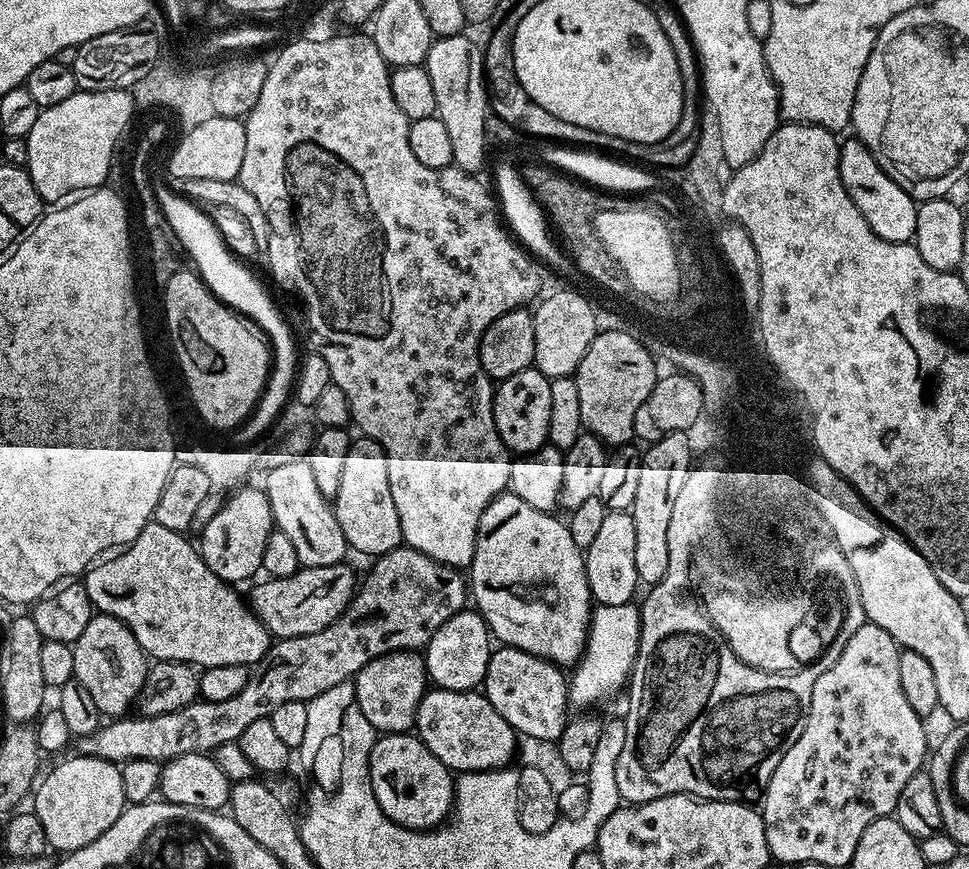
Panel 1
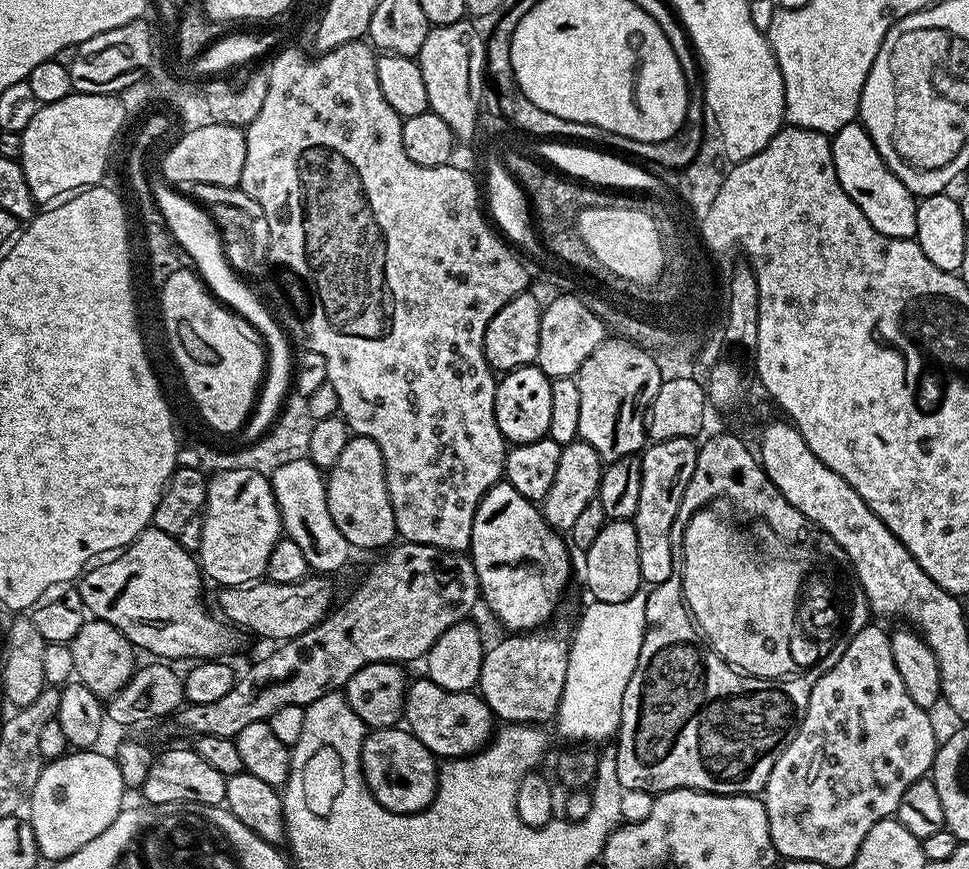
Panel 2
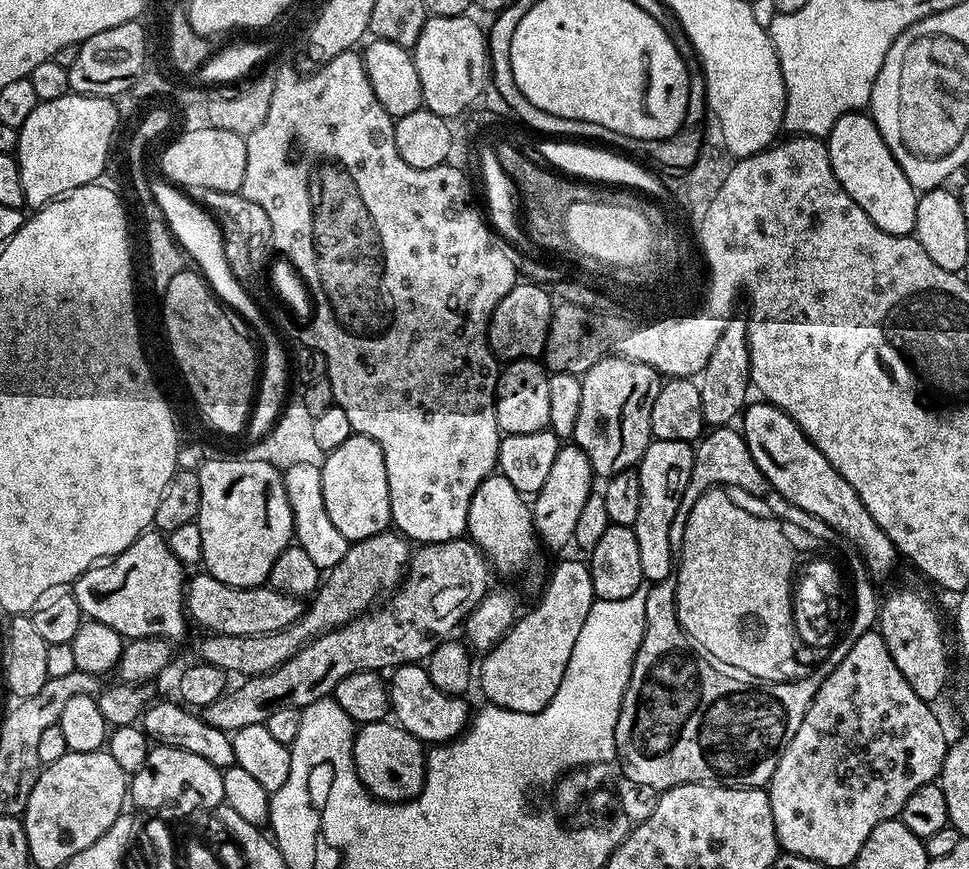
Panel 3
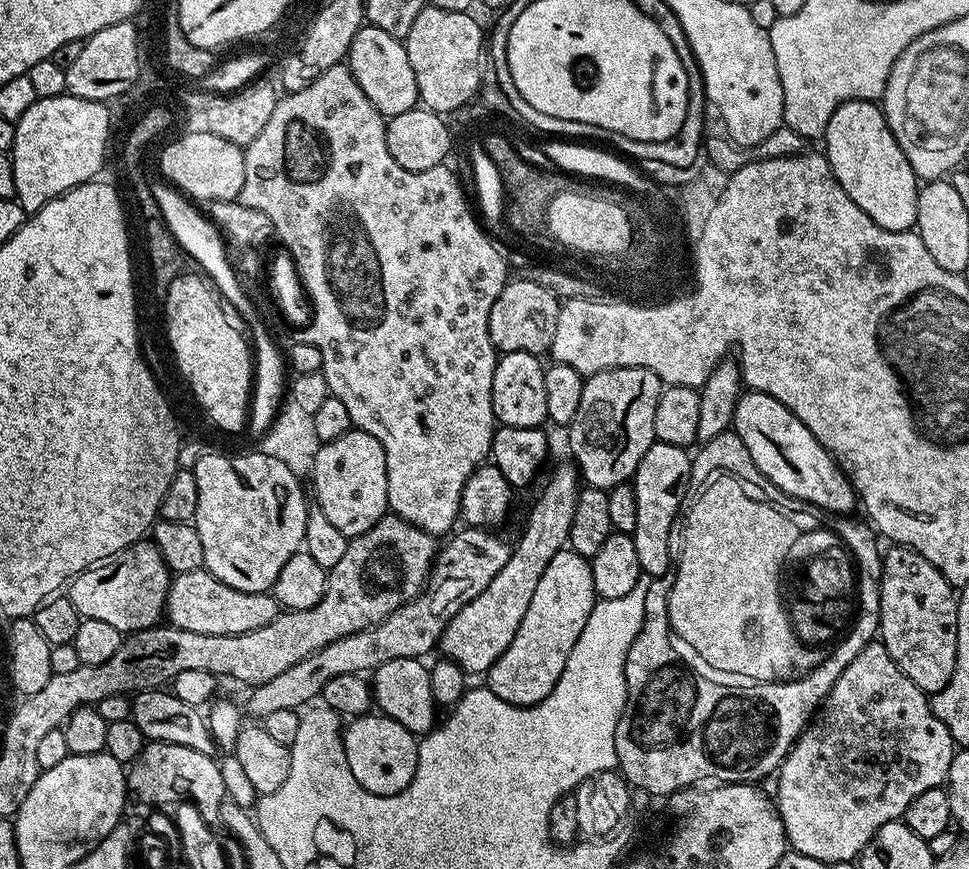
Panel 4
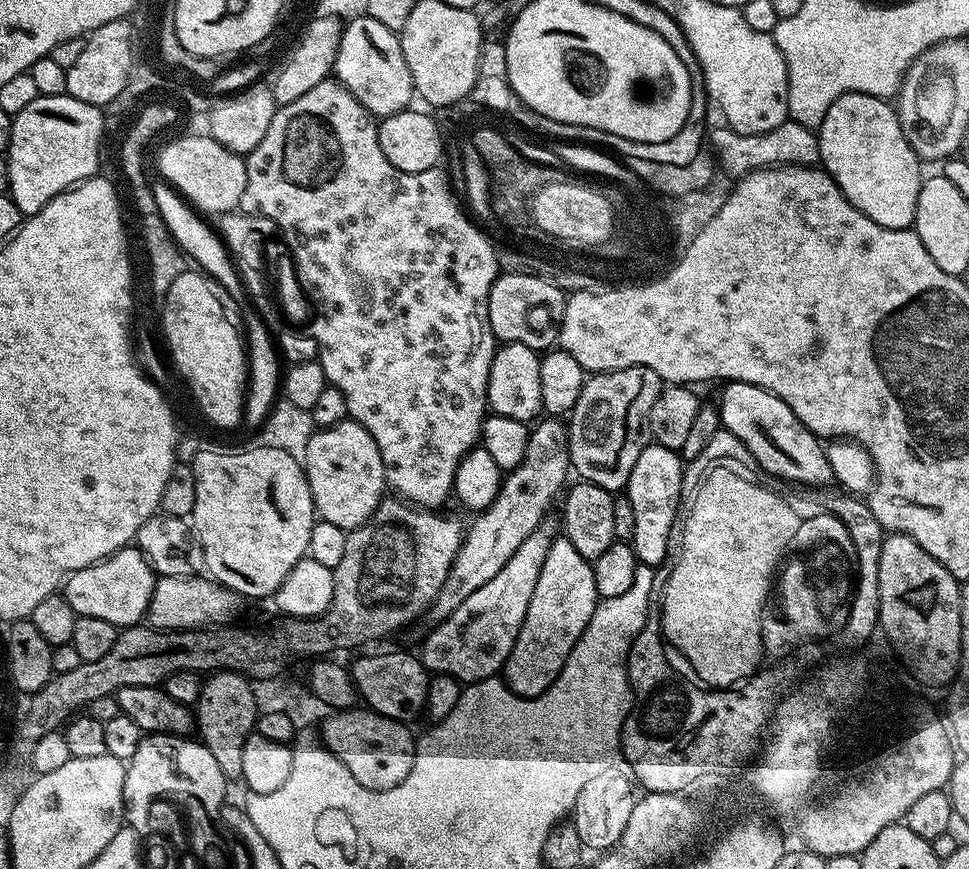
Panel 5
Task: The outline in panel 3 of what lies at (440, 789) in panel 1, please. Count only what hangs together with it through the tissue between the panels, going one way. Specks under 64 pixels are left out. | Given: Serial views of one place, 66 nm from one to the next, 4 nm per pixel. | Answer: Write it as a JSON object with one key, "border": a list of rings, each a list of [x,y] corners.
{"border":[[[382,719],[373,724],[359,725],[356,737],[352,739],[352,757],[364,788],[378,800],[399,804],[401,800],[415,800],[422,790],[426,767],[425,745],[395,722]]]}

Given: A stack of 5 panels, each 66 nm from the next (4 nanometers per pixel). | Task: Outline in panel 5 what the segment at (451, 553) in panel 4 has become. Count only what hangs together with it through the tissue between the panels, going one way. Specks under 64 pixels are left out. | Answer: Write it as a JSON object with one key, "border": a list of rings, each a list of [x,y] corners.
{"border":[[[544,418],[535,427],[528,434],[526,458],[522,458],[519,466],[503,477],[500,493],[489,508],[479,513],[469,528],[467,525],[444,588],[431,606],[433,621],[444,620],[459,604],[466,602],[466,598],[470,598],[478,586],[486,586],[486,582],[490,582],[490,578],[494,578],[494,574],[498,574],[498,570],[502,570],[502,566],[514,558],[514,550],[518,550],[518,546],[522,546],[522,542],[526,542],[526,538],[530,538],[530,534],[545,523],[547,516],[544,515],[551,510],[552,503],[561,499],[569,483],[568,472],[570,476],[572,468],[568,449],[569,425],[560,418]]]}

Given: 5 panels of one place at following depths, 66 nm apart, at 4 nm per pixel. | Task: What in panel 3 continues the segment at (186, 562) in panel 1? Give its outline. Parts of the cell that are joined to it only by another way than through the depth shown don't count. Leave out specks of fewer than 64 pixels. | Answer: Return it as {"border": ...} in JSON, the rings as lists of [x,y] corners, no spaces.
{"border":[[[155,530],[143,532],[129,548],[122,550],[110,562],[101,562],[84,571],[71,585],[71,592],[76,595],[76,601],[81,613],[89,620],[97,620],[110,630],[114,630],[122,638],[128,640],[149,640],[158,638],[175,642],[184,636],[186,625],[186,609],[184,607],[184,590],[186,587],[185,565],[171,552],[167,539]]]}

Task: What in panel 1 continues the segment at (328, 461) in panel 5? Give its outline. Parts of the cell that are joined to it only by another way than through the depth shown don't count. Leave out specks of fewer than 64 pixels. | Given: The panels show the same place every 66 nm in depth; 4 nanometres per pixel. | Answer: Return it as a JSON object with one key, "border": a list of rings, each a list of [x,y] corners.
{"border":[[[367,438],[353,439],[342,462],[342,479],[338,485],[338,494],[334,498],[338,526],[342,526],[342,534],[349,549],[353,553],[361,552],[369,558],[401,547],[404,538],[402,526],[398,522],[398,510],[394,506],[394,497],[390,494],[390,477],[386,471],[387,457],[378,442]]]}

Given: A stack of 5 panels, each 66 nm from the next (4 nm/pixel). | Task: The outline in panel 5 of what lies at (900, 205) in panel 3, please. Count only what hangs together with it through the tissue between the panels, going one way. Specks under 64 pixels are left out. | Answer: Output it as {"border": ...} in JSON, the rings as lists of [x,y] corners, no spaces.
{"border":[[[857,92],[842,94],[832,103],[830,110],[826,110],[826,118],[822,118],[818,135],[820,164],[825,172],[831,174],[844,197],[858,211],[878,222],[878,226],[887,228],[908,228],[915,221],[916,203],[922,183],[922,161],[910,146],[900,125],[899,115],[887,99]]]}

